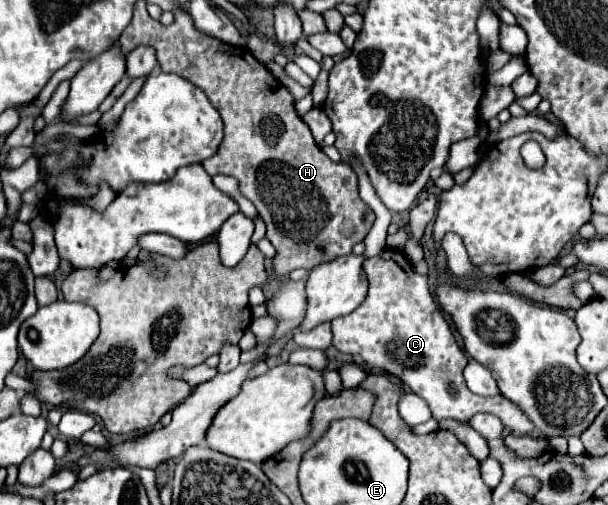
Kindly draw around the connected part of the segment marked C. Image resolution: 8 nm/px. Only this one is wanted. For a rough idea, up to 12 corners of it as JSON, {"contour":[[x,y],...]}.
{"contour":[[400,250],[364,260],[368,294],[332,344],[424,398],[436,420],[494,414],[504,396],[472,394],[428,278]]}

